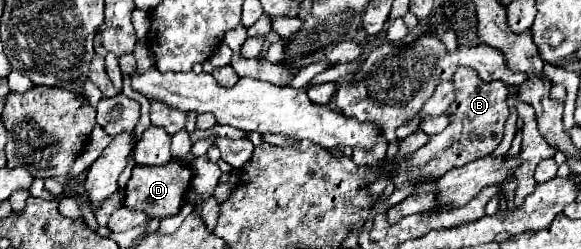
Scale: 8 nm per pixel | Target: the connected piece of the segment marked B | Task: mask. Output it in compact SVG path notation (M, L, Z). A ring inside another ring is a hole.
M460 66L456 70L452 84L456 98L454 104L450 104L450 108L446 110L446 114L450 116L450 124L446 126L444 132L432 136L426 146L418 148L408 160L410 164L408 170L404 170L404 176L408 176L408 180L416 186L430 180L434 182L438 176L446 174L454 166L464 166L472 160L492 154L492 150L500 144L504 136L504 124L510 116L510 108L506 102L508 98L506 84L500 84L496 80L482 82L480 76L474 72L474 68L466 68L466 66Z

